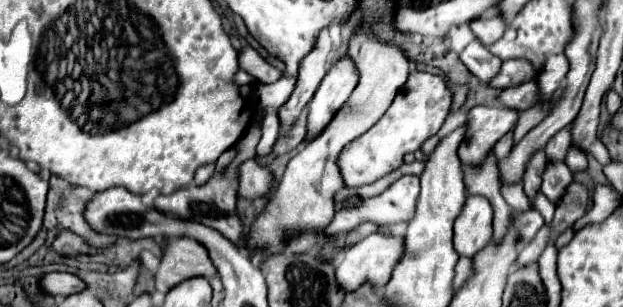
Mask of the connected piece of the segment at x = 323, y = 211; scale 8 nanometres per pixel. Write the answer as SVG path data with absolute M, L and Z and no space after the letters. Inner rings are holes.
M358 33L352 37L348 55L352 57L360 75L356 89L352 91L344 107L334 115L328 129L318 139L308 143L304 149L300 149L298 155L292 157L278 189L274 191L266 209L254 221L246 237L246 245L264 247L268 253L278 253L280 243L286 237L300 233L304 229L326 227L332 221L334 211L336 211L334 197L338 191L346 189L344 177L338 167L338 157L344 145L360 137L360 133L366 133L386 113L386 109L394 101L394 93L398 93L408 79L410 65L404 53L398 47L384 45L366 33Z

